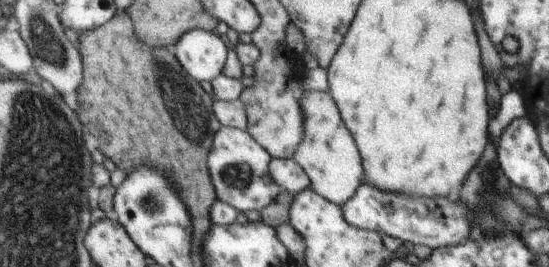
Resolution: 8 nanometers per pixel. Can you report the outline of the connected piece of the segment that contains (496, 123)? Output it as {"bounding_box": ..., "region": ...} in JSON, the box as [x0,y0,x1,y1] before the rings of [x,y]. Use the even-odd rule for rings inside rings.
{"bounding_box":[488,90,527,150],"region":[[[512,90],[501,98],[501,107],[496,119],[490,121],[488,126],[489,138],[488,143],[497,150],[500,146],[501,132],[503,132],[508,124],[516,118],[527,115],[526,106],[523,98]]]}

